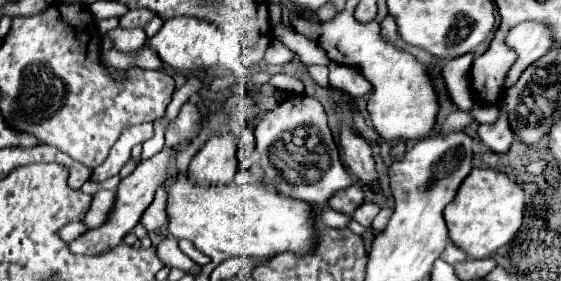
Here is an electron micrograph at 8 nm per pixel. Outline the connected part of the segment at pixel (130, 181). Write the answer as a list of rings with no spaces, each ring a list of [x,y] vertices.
[[[174,146],[174,148],[162,148],[156,156],[148,158],[148,160],[142,160],[138,164],[138,168],[128,176],[124,178],[120,184],[118,184],[118,200],[110,212],[110,218],[108,222],[102,226],[102,228],[94,228],[94,230],[88,230],[86,234],[82,234],[78,240],[74,240],[70,246],[70,250],[74,254],[82,254],[82,256],[98,256],[102,252],[108,252],[112,250],[114,246],[118,246],[122,242],[122,238],[140,222],[144,210],[152,204],[154,200],[154,192],[158,190],[158,186],[168,178],[168,172],[170,172],[170,160],[174,158],[176,150],[180,146]]]

